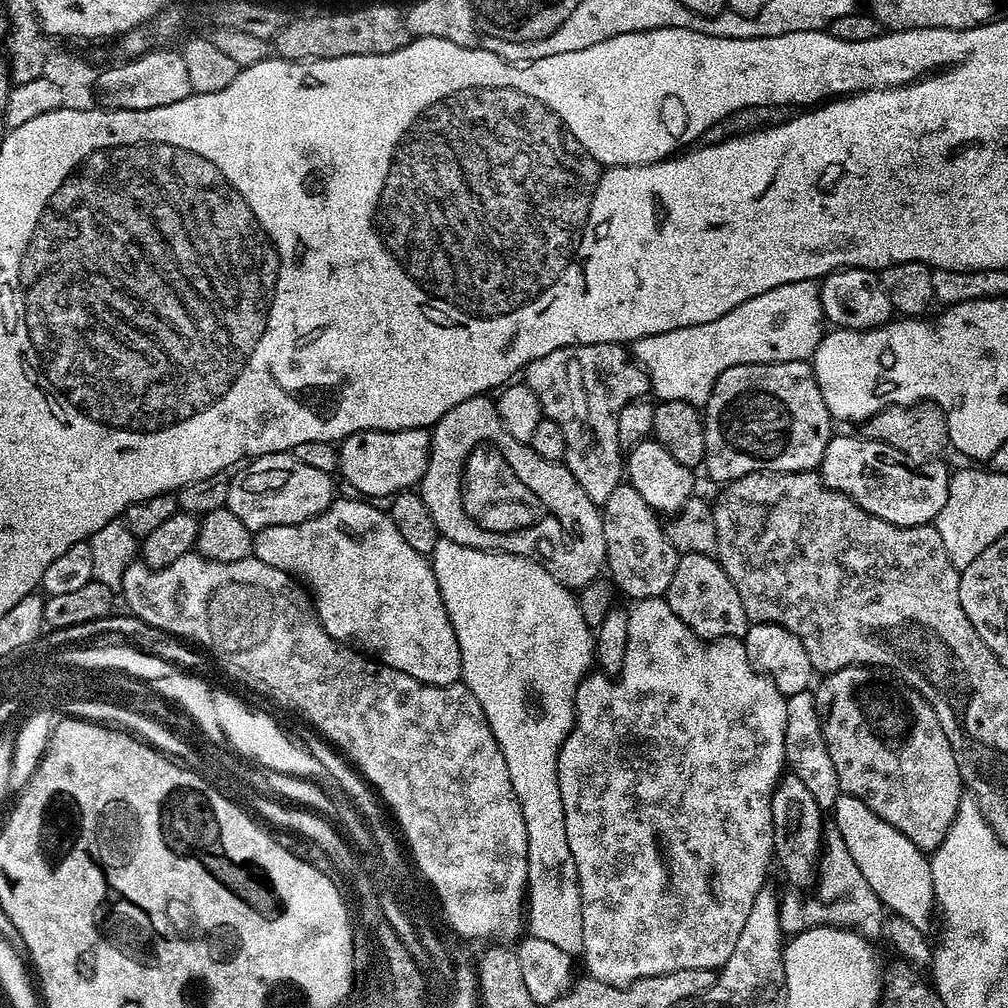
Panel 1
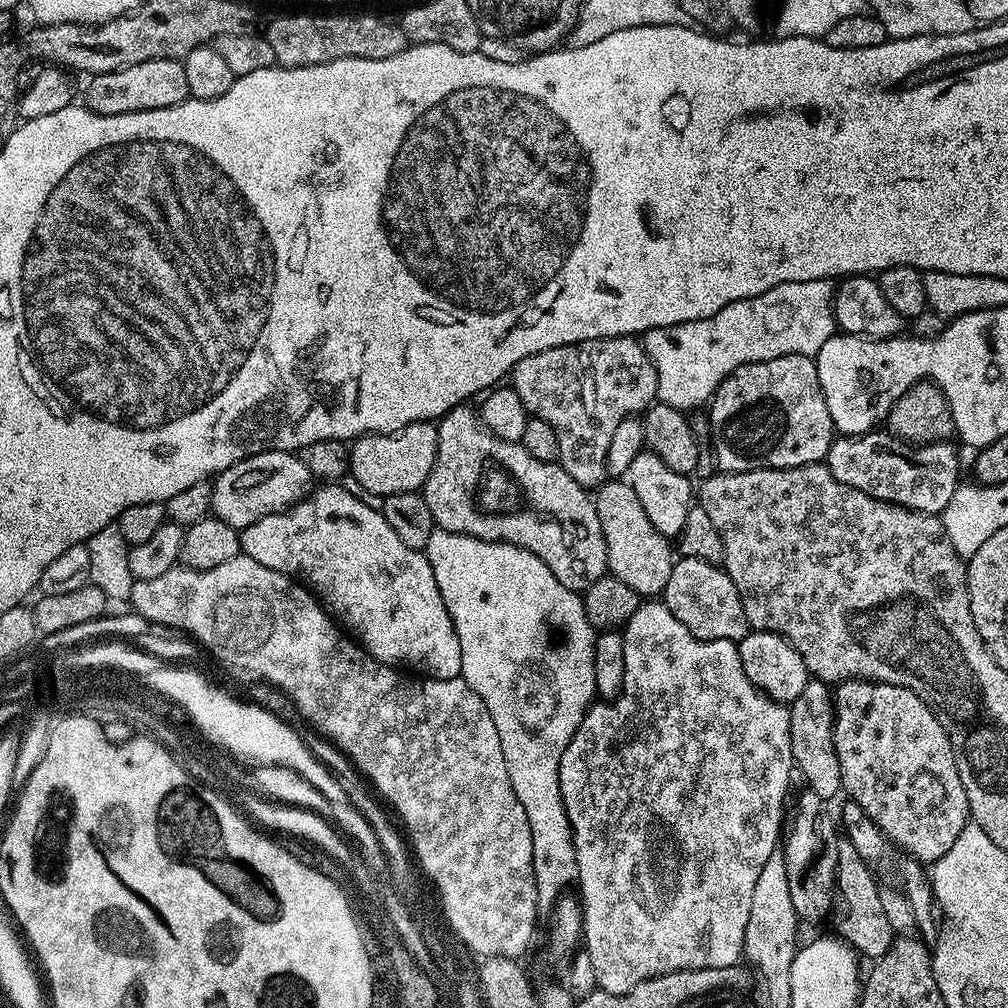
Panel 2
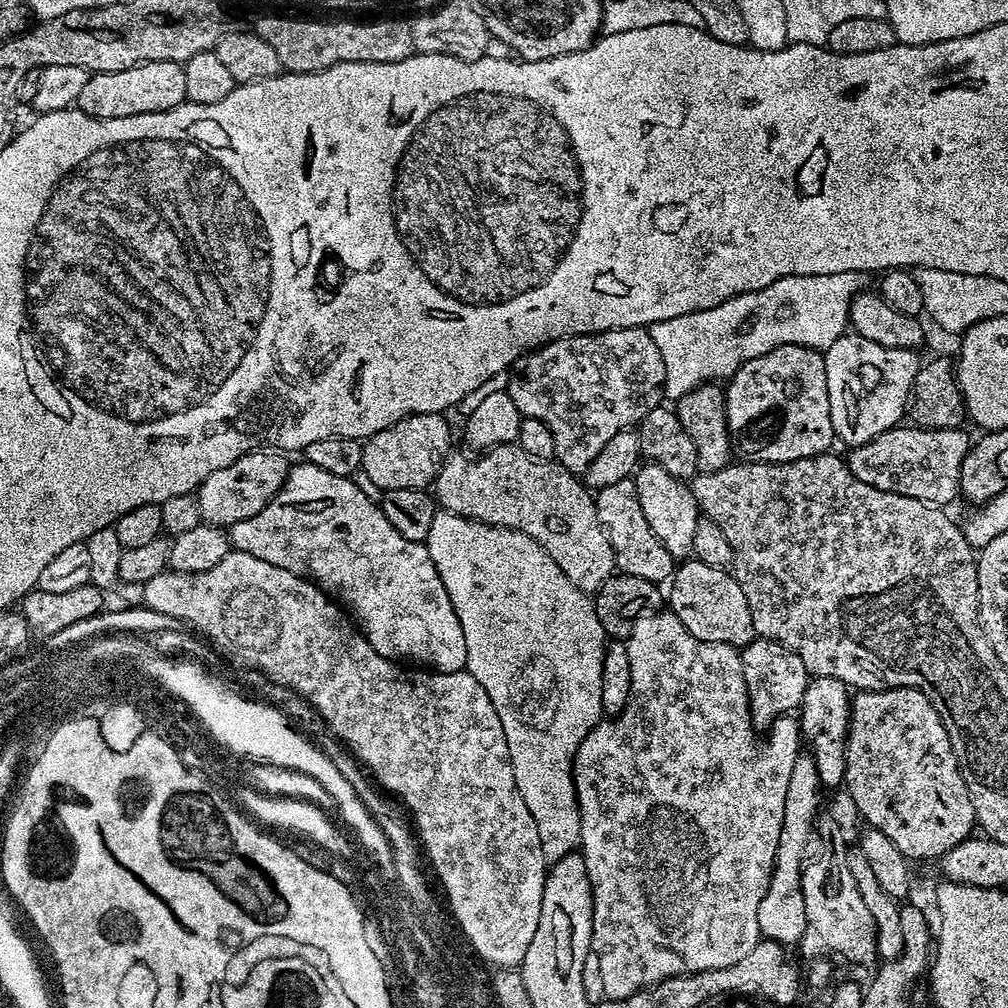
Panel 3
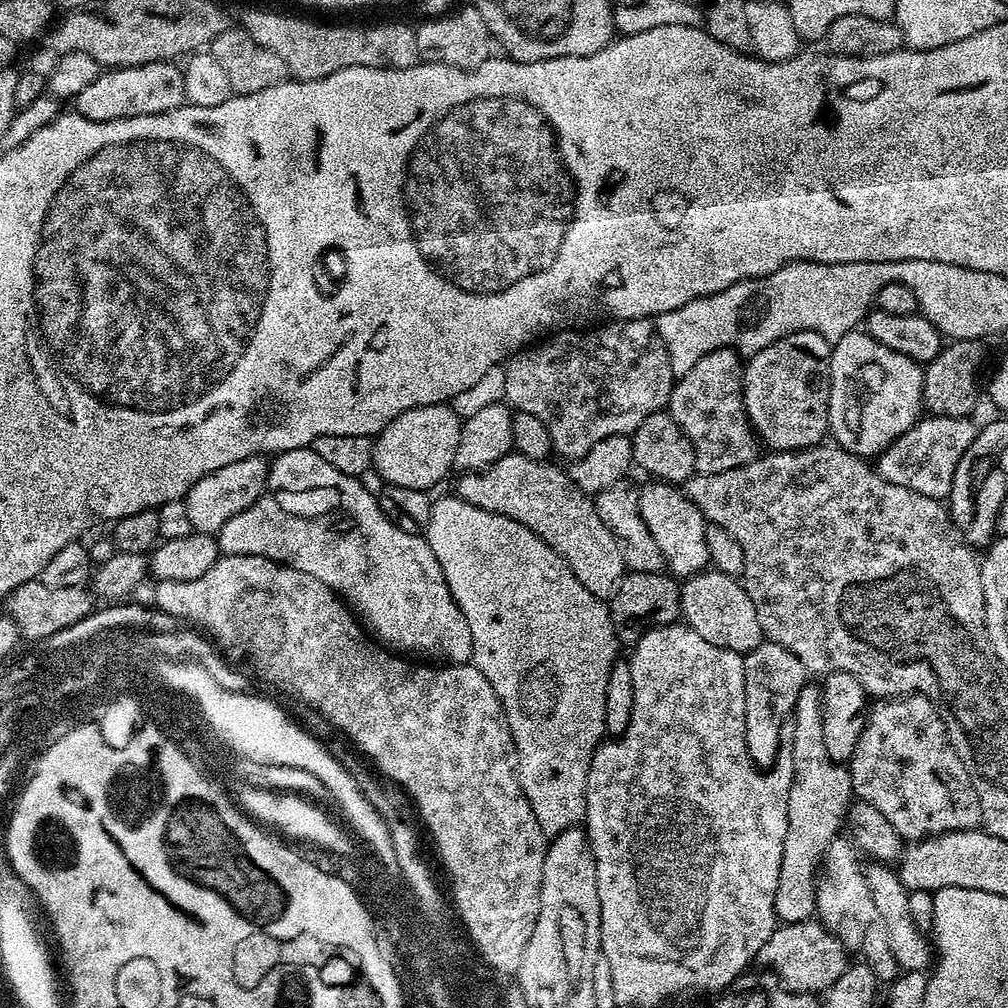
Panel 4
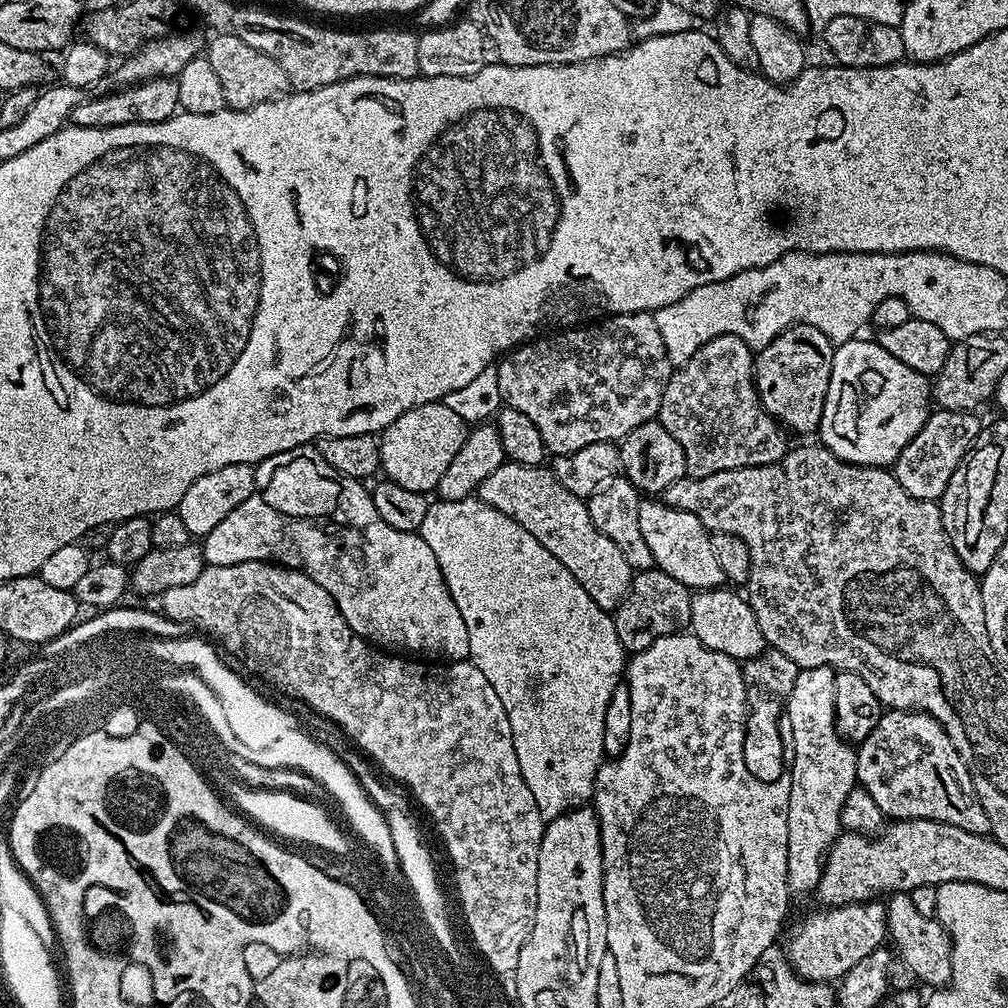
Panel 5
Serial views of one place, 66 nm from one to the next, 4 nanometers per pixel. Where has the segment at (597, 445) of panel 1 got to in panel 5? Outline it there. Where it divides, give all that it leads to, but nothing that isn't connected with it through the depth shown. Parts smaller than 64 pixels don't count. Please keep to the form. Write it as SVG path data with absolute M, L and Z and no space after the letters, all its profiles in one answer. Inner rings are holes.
M651 312L605 315L597 324L585 323L567 330L556 330L553 336L540 334L511 349L496 364L498 390L507 407L519 410L538 426L545 449L553 457L574 454L594 442L619 442L630 430L648 420L657 419L662 394L672 377L674 365L666 354L666 342L658 334L658 322Z

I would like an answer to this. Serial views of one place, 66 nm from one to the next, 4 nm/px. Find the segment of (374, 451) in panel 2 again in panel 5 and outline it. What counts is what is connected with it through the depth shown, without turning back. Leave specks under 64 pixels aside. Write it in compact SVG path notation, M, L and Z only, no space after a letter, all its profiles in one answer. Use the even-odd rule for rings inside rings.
M443 402L406 410L402 418L394 418L394 422L379 433L380 472L406 490L435 493L442 474L446 474L446 466L454 462L454 454L458 454L469 431L469 425Z

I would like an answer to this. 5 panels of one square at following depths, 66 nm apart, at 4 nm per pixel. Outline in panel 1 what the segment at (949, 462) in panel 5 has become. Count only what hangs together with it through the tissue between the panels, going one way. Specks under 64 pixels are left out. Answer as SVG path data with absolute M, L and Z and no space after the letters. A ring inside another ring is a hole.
M836 434L826 446L822 475L824 484L830 486L830 490L846 494L874 518L909 528L933 523L939 517L946 502L950 475L950 468L944 462L937 458L913 464L905 460L898 450L894 450L894 446L886 446L877 440L866 440L859 434Z

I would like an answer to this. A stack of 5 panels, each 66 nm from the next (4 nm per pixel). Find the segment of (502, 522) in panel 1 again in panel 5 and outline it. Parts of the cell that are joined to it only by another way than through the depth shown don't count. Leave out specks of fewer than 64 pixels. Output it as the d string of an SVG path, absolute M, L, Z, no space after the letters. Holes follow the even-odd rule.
M505 462L480 484L478 498L494 506L494 510L502 510L506 518L514 518L518 526L530 530L530 534L534 534L534 538L538 538L538 542L578 578L582 590L586 590L598 606L614 610L624 600L632 585L634 570L626 558L622 558L622 550L594 526L587 503L570 494L547 467Z

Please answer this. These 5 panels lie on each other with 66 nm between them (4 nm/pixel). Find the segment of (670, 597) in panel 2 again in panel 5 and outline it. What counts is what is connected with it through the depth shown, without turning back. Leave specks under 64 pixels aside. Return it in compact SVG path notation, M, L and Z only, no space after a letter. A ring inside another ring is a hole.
M728 586L697 591L690 602L690 632L697 636L702 646L745 662L759 655L766 645L758 618L754 618L754 610L747 599L736 592L739 591Z

